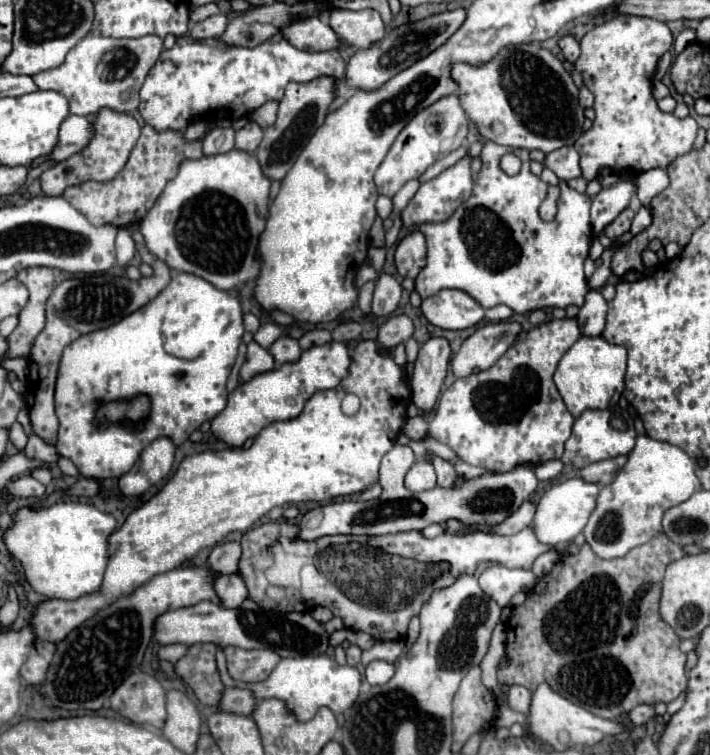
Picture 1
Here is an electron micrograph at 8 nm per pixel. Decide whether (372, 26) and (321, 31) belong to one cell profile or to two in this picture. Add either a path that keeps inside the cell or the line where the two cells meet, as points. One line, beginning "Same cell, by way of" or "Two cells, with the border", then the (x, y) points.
Two cells, with the border (326, 19), (343, 45)

